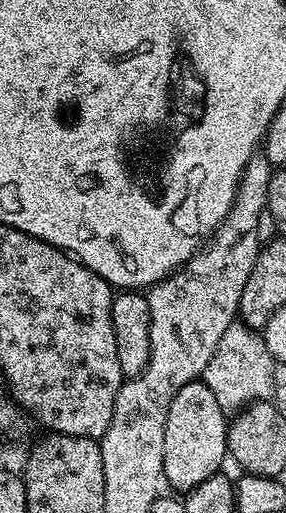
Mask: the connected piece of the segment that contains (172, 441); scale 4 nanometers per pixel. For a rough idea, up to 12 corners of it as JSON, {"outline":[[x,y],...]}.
{"outline":[[184,384],[168,408],[162,477],[189,492],[223,469],[228,415]]}

